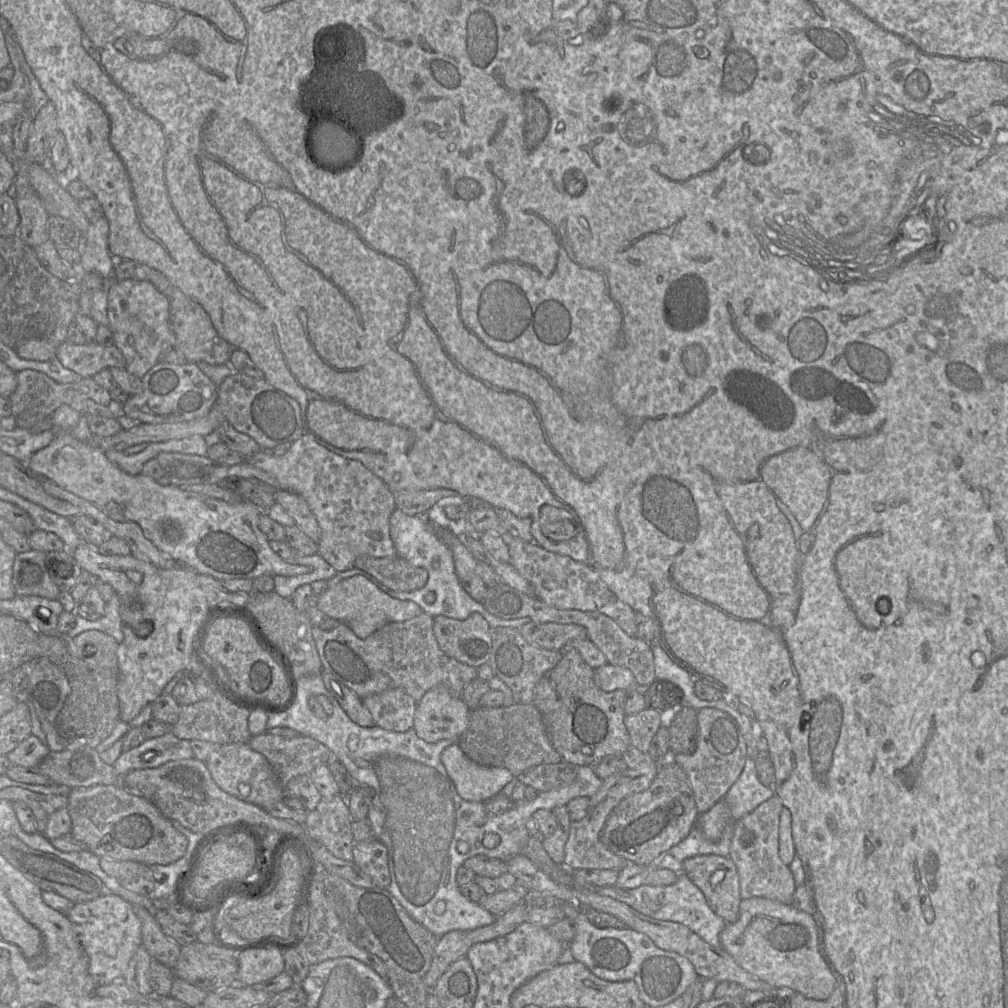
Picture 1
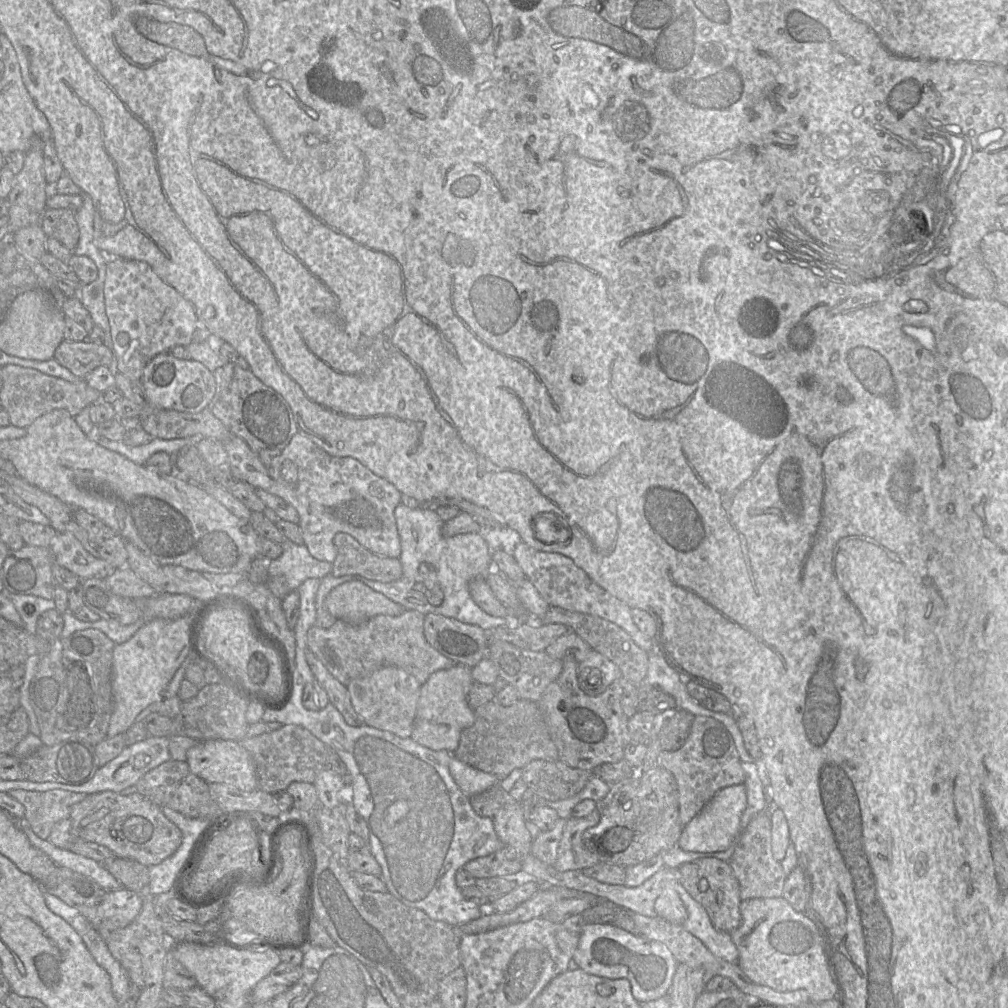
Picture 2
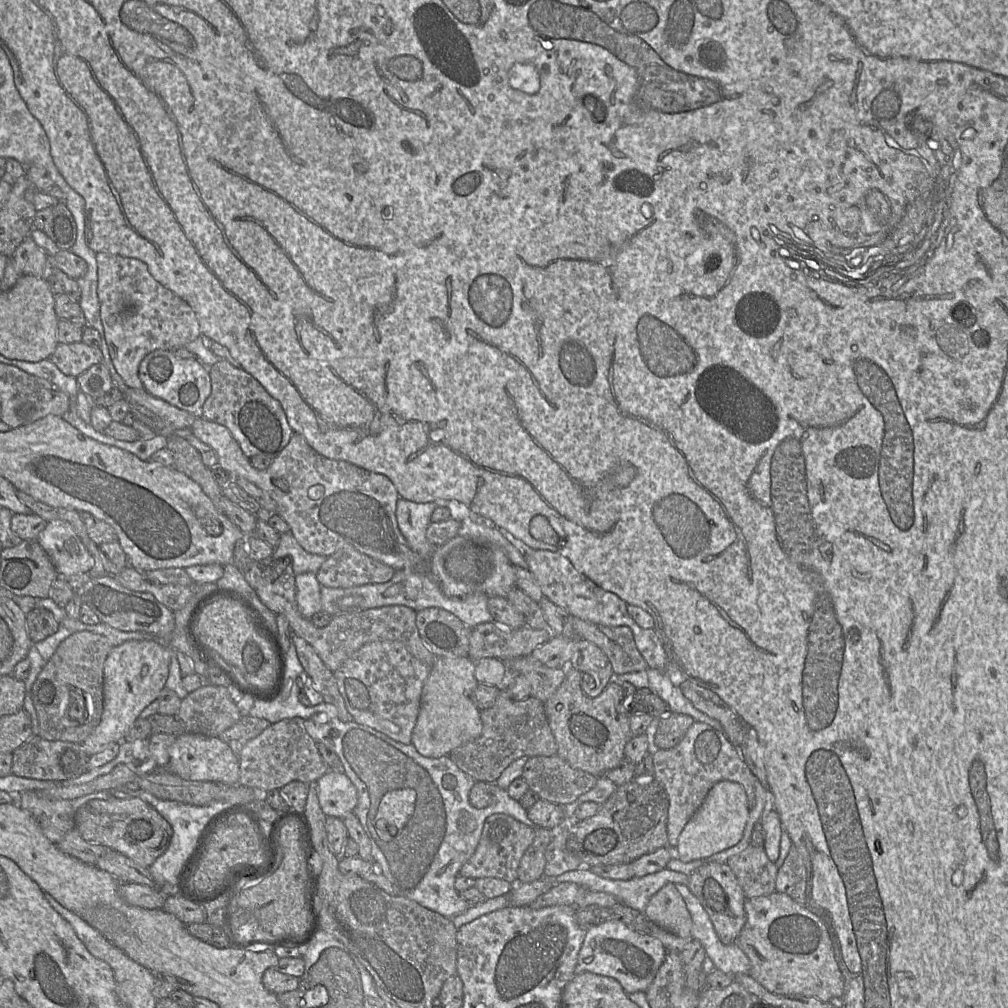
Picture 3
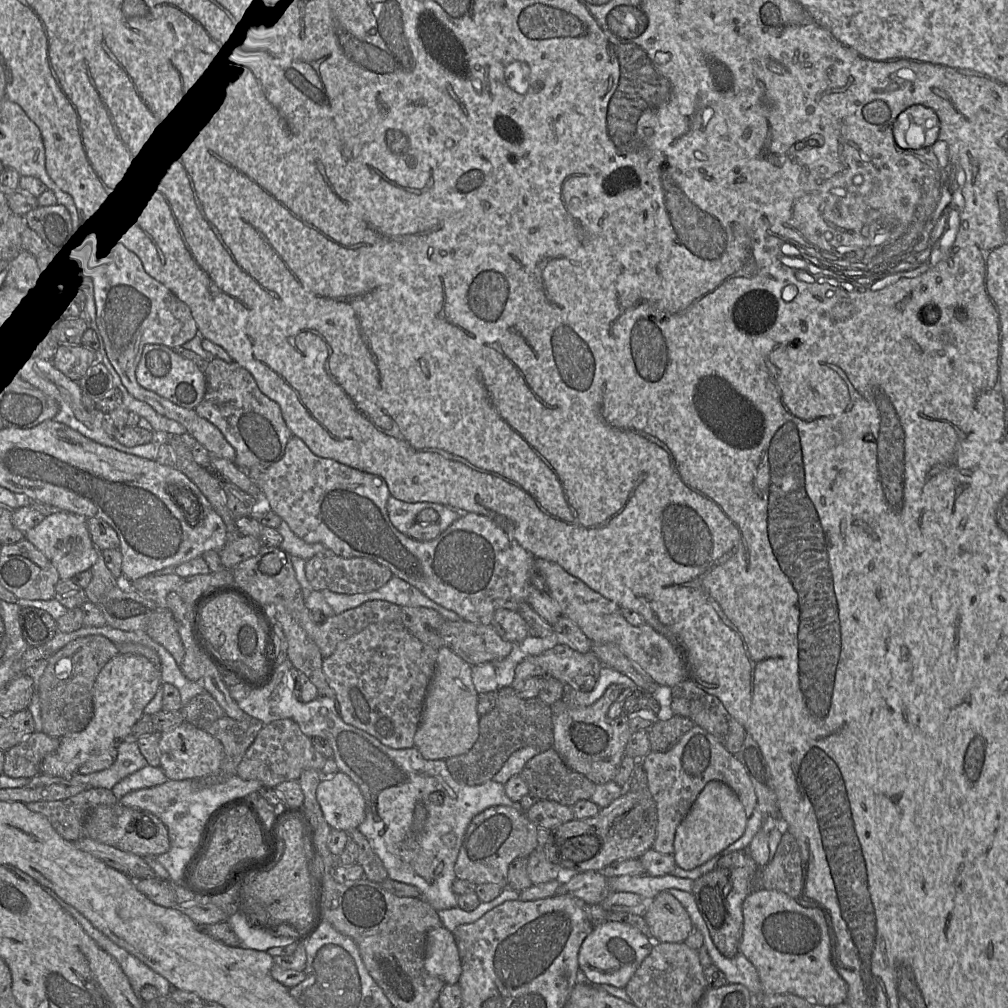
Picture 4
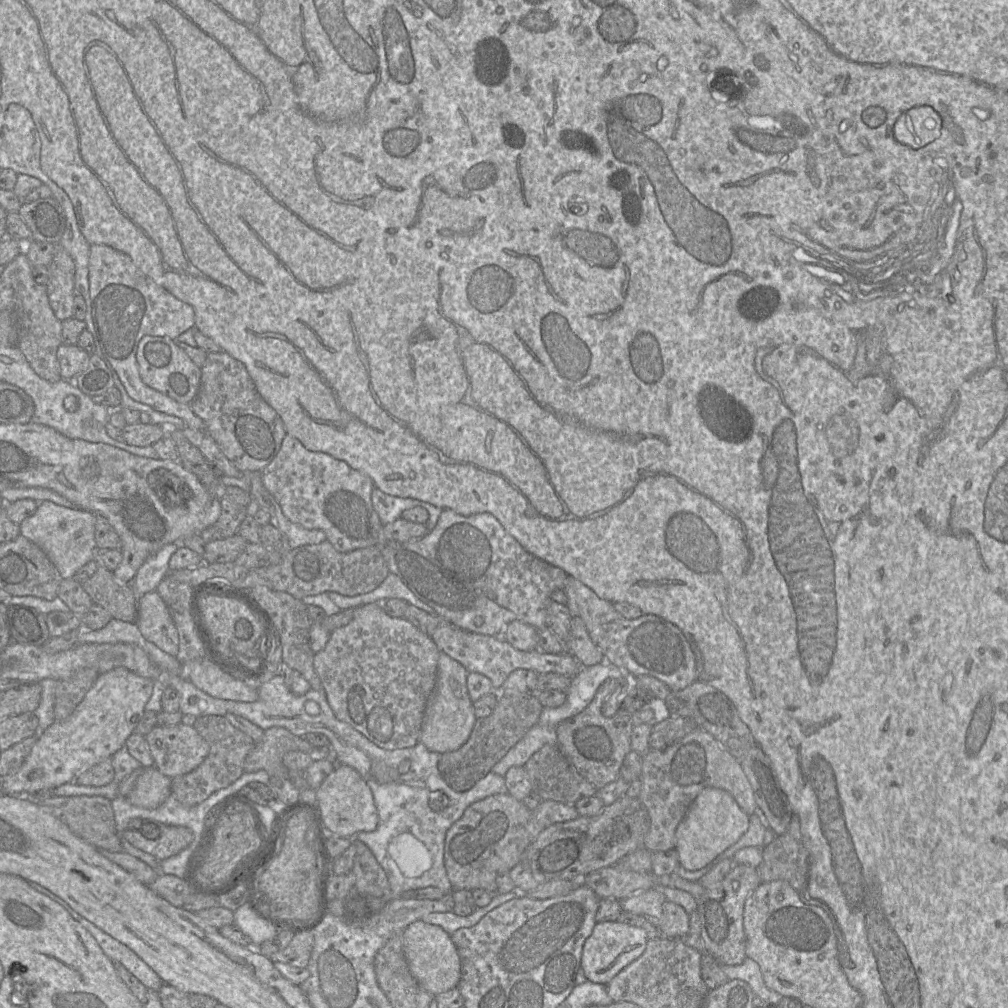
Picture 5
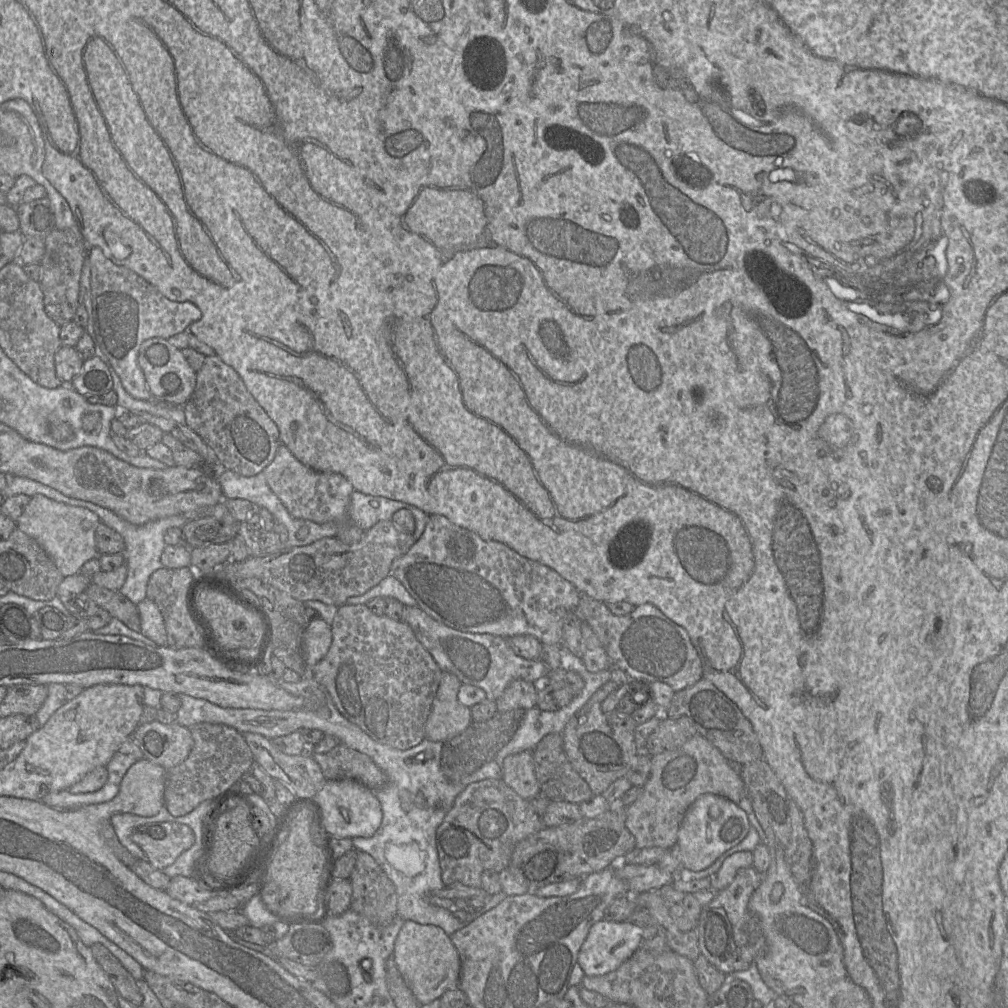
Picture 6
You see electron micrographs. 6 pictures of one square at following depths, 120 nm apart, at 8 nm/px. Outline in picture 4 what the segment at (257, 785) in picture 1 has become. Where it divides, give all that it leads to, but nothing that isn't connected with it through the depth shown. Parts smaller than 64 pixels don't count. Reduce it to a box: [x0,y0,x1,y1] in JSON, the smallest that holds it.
[158,721,224,780]

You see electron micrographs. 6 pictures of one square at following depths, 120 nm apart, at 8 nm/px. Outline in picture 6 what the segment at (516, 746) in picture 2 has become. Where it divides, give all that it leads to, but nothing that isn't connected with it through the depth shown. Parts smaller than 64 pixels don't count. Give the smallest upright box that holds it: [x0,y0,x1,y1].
[440,709,525,783]

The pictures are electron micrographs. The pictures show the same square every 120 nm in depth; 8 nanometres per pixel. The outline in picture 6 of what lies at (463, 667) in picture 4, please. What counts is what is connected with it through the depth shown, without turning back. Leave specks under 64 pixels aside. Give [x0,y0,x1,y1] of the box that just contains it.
[425,672,471,742]

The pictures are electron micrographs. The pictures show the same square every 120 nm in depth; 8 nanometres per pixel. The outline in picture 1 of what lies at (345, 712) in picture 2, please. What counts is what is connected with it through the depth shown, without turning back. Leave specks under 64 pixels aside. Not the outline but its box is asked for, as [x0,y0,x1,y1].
[320,669,375,727]

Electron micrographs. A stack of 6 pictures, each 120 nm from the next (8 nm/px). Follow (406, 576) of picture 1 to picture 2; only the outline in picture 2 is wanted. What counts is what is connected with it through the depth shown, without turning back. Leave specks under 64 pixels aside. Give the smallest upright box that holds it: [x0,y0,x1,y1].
[331,533,403,582]

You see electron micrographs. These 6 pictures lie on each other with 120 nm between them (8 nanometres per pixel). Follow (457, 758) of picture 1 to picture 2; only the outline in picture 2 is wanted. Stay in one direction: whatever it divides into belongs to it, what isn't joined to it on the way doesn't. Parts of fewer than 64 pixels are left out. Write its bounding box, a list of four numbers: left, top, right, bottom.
[449,755,498,797]

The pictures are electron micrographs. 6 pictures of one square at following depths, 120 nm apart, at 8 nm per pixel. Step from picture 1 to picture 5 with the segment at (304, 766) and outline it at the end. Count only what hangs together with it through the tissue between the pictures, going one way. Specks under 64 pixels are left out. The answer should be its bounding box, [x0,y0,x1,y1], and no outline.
[244,726,332,777]

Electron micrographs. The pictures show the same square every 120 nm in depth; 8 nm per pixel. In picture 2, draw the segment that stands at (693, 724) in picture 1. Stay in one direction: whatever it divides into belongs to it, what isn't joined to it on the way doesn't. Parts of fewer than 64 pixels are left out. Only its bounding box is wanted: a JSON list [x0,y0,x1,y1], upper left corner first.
[656,710,694,751]

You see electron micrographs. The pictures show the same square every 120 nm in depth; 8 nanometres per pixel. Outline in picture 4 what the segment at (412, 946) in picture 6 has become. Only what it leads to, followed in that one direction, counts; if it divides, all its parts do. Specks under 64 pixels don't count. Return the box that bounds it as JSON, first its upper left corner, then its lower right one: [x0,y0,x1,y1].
[425,927,462,984]

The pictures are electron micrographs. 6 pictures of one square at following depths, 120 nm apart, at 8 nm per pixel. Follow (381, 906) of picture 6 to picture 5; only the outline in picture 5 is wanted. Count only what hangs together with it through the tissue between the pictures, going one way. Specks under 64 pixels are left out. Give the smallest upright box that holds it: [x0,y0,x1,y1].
[352,839,391,901]

